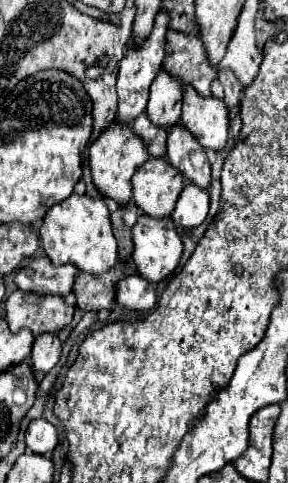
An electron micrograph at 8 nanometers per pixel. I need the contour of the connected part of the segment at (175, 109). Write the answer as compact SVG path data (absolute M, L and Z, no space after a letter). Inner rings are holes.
M158 74L150 88L150 100L146 106L146 114L154 126L172 128L178 124L178 114L182 108L182 86L174 82L174 78L166 78L166 74Z

